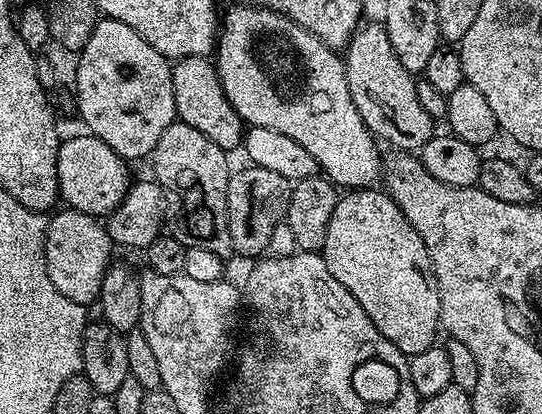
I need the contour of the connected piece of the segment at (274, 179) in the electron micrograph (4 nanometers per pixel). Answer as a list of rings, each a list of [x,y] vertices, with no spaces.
[[[251,165],[240,173],[232,172],[227,179],[227,226],[231,247],[243,257],[258,258],[266,254],[275,237],[275,228],[287,216],[287,201],[291,198],[291,185],[277,171]]]

